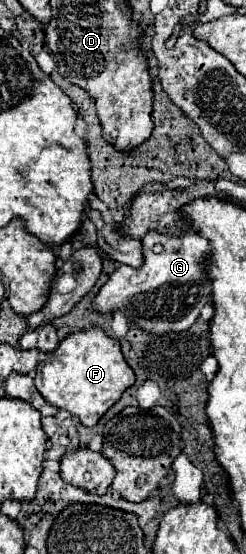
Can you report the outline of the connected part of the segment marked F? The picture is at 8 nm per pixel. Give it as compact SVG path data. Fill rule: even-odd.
M99 327L71 333L55 351L43 355L43 365L37 367L35 375L35 387L43 399L79 417L87 427L93 427L133 383L135 373L127 365L119 341Z

